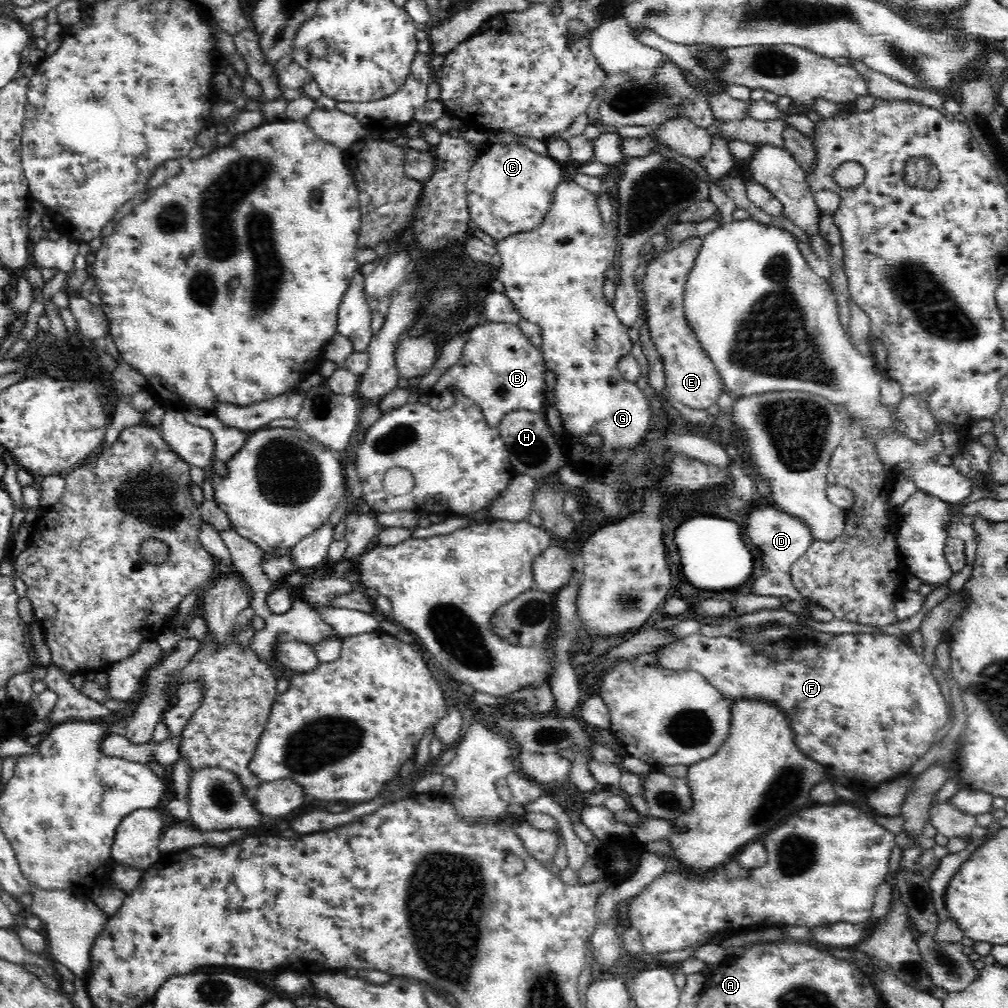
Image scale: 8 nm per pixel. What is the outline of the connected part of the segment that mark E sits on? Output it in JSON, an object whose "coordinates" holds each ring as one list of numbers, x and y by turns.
{"coordinates":[[692,236,688,240,682,240,678,247,664,250,647,266,643,280,647,323,652,342,664,363,666,388,672,398,696,410,704,410,716,404,716,400,725,390,714,363,704,352,685,317,684,286,701,246,702,239,699,236]]}

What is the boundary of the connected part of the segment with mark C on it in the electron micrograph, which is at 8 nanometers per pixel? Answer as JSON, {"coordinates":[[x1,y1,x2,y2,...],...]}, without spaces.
{"coordinates":[[491,144,470,168,466,188,472,225,496,242,538,228,552,209,554,190,564,179,562,164,519,144]]}

